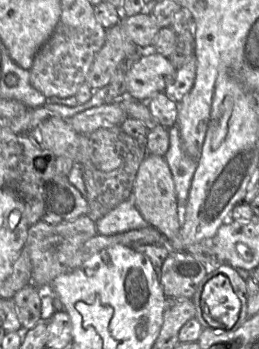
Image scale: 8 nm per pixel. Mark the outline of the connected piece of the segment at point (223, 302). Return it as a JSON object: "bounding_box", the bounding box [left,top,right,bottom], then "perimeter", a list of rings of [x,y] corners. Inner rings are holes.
{"bounding_box":[200,274,241,331],"perimeter":[[[218,274],[205,284],[200,307],[203,318],[212,328],[233,331],[240,317],[241,301],[228,277]]]}

